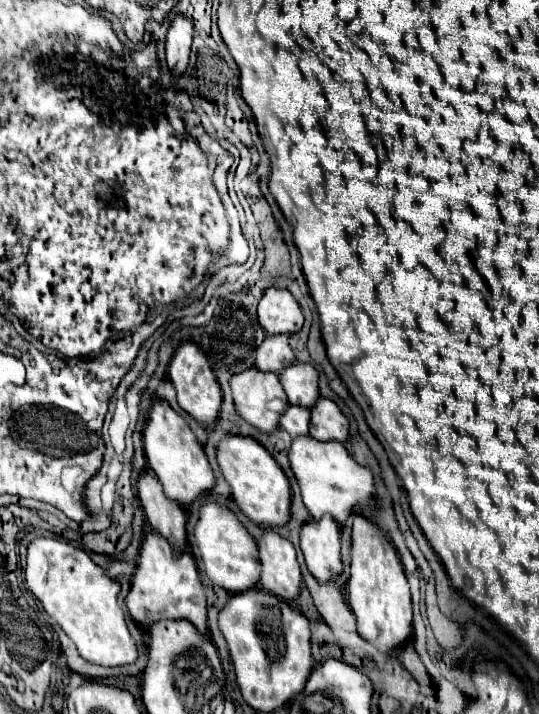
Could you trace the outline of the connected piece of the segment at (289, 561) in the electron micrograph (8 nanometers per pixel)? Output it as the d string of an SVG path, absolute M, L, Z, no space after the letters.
M266 530L266 534L258 542L258 550L262 564L260 572L262 588L286 602L298 598L302 574L292 542L288 542L274 530Z

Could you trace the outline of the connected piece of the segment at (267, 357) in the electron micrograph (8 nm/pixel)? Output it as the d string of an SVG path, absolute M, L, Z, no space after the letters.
M266 336L256 350L256 368L262 372L280 374L286 366L294 362L296 358L288 344L288 336Z

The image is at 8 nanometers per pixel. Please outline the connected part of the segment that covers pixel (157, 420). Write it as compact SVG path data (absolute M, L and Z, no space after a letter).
M156 400L150 410L150 418L144 428L144 450L150 470L164 486L164 494L174 502L180 502L180 506L190 506L200 494L214 488L216 478L198 438L186 420L176 414L164 400Z

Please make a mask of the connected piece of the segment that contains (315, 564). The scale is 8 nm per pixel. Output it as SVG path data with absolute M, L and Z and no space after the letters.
M330 516L322 520L310 520L302 526L300 548L306 560L310 574L318 584L328 584L340 578L342 574L342 556L340 556L340 528Z

